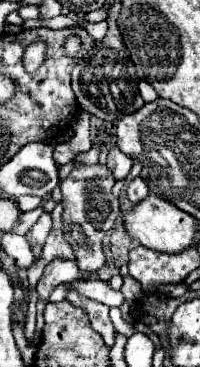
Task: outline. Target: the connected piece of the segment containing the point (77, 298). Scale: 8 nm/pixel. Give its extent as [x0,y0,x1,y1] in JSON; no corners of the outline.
[66,292,116,346]

